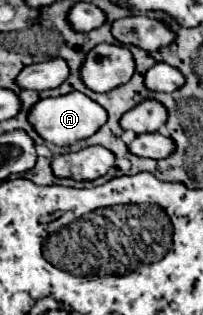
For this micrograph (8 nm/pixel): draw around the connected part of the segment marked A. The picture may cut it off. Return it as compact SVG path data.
M70 92L70 94L58 96L58 98L44 98L30 112L30 122L34 124L36 132L44 140L48 140L56 146L70 146L82 138L92 136L106 120L108 120L108 112L98 102L94 102L92 98L88 98L82 92Z

